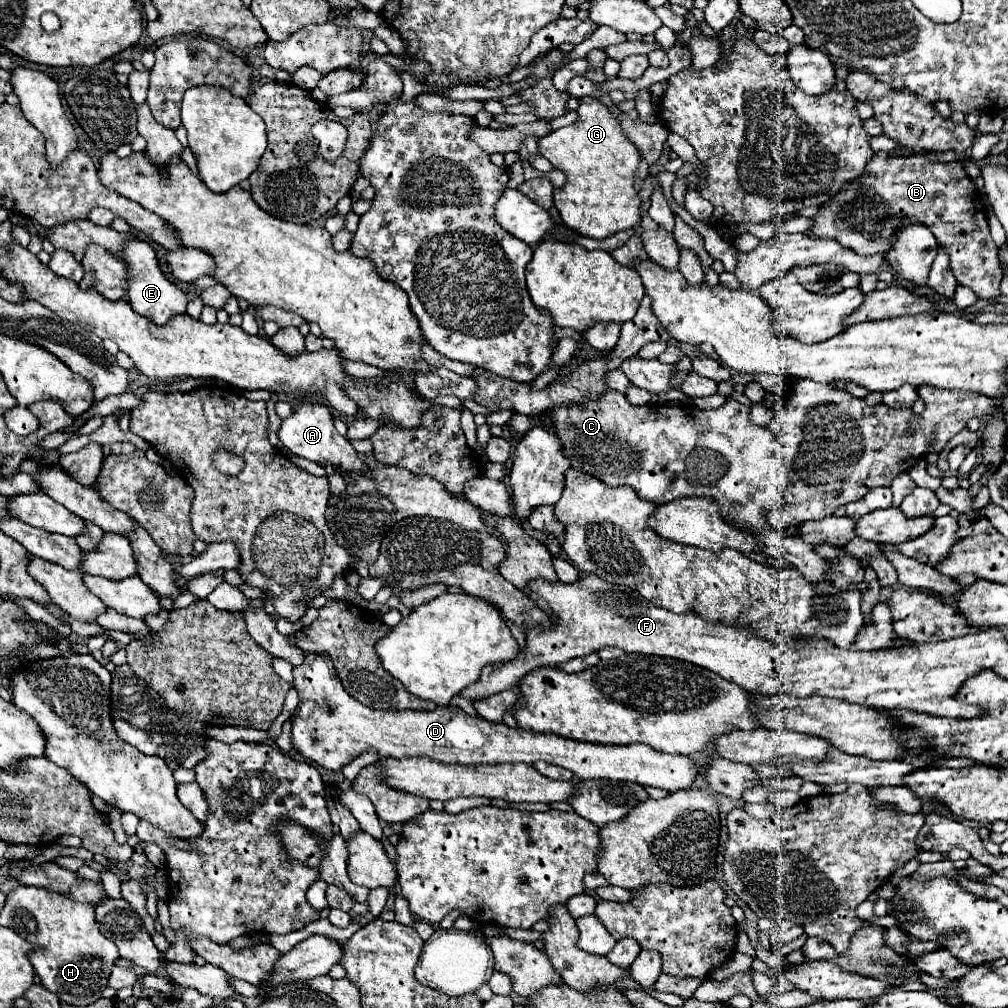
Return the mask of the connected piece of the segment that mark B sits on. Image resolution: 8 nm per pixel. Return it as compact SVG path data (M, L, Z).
M883 151L875 153L871 161L867 163L865 171L849 181L833 199L829 199L823 205L821 215L813 219L813 229L809 231L815 237L833 237L843 247L849 247L857 253L885 253L889 249L887 241L893 241L893 219L889 217L905 217L915 215L915 219L931 229L937 243L943 245L951 259L951 271L959 285L965 285L977 293L977 297L997 297L999 283L1003 277L999 251L991 239L989 225L983 213L983 207L977 203L977 189L973 179L963 171L963 165L959 161L951 163L937 163L937 161L925 161L923 157L891 157Z

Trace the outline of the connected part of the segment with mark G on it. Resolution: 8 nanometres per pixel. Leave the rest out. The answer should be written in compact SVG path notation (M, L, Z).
M581 97L581 105L579 105L577 113L579 113L579 119L573 125L555 129L547 137L539 139L539 153L543 157L547 157L553 167L561 169L567 175L563 189L553 191L555 207L565 223L565 227L569 227L581 235L593 237L593 239L605 239L609 235L615 235L617 231L635 227L637 221L641 221L641 217L643 217L641 215L641 197L635 187L637 167L641 163L641 157L639 157L639 149L635 149L635 145L631 145L631 141L627 141L627 135L623 133L619 119L595 97Z

